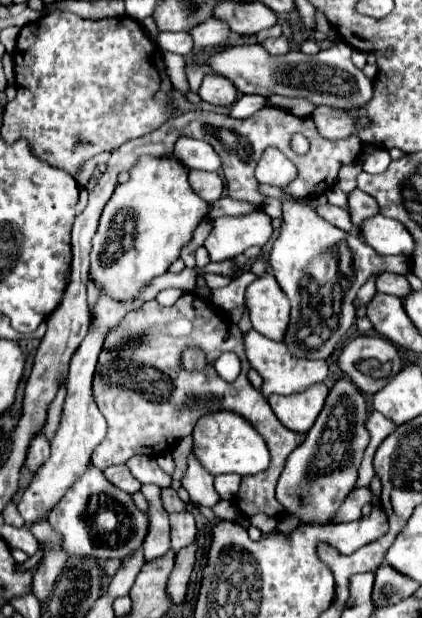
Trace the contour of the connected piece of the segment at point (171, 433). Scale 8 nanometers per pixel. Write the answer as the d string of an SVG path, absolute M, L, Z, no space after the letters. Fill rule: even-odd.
M184 293L172 307L162 307L156 301L148 301L140 309L126 313L120 325L106 335L96 365L94 397L98 409L108 421L108 433L96 447L96 453L92 453L92 463L98 469L106 469L116 463L126 463L138 453L156 457L170 451L180 439L188 437L196 421L204 415L218 411L240 413L264 437L272 461L266 471L242 477L236 505L244 517L252 517L256 513L284 517L286 509L278 503L274 487L288 453L296 449L306 435L286 429L276 419L264 395L250 385L248 371L250 365L244 355L238 325L228 321L224 313L196 293ZM186 349L204 351L206 367L202 371L184 369L182 355ZM224 351L234 351L242 361L242 371L234 383L222 381L214 369L214 361ZM128 381L130 385L124 385ZM148 395L154 395L154 401Z

